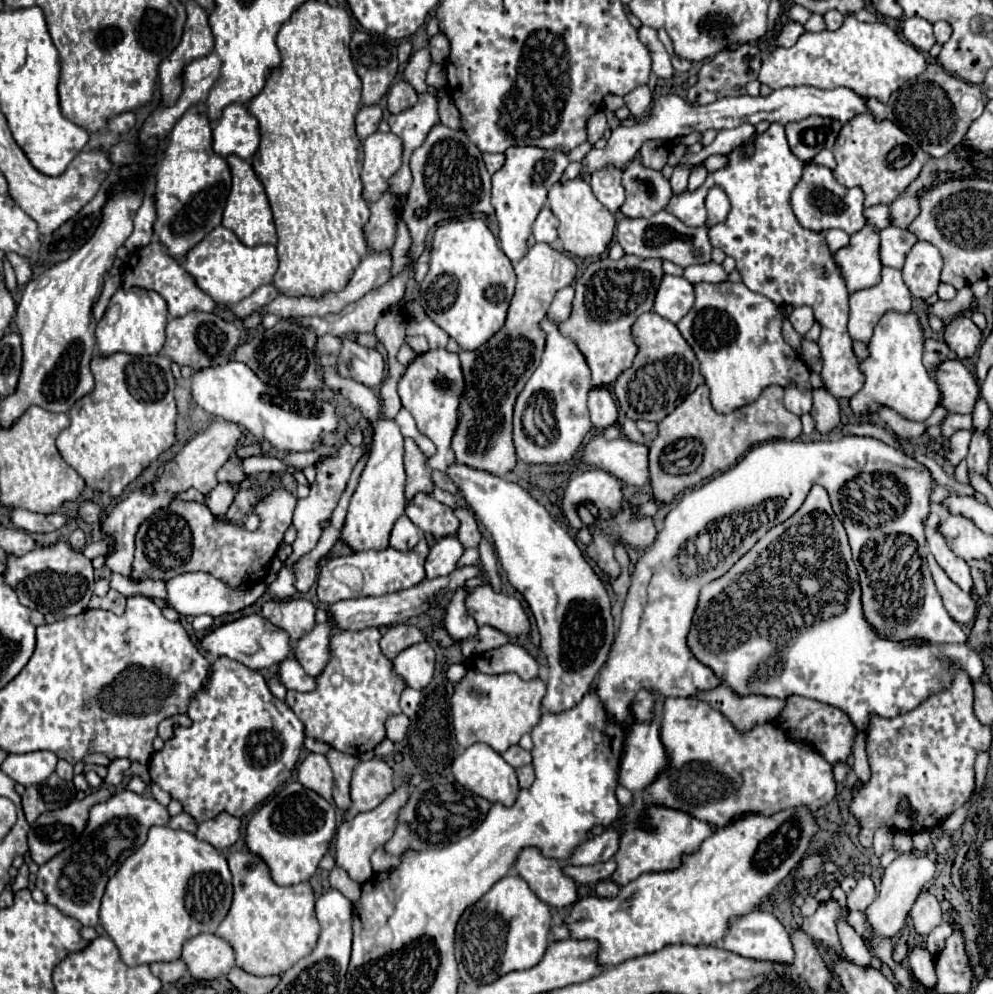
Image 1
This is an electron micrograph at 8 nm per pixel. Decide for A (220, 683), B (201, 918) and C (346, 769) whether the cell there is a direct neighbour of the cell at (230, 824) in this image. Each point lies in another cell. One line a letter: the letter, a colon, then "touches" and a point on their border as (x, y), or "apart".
A: touches (219, 814)
B: touches (209, 843)
C: apart

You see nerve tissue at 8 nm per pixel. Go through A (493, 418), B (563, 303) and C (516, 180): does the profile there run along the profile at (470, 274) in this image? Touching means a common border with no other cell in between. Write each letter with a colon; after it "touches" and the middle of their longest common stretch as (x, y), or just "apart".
A: touches (505, 318)
B: apart
C: touches (503, 251)

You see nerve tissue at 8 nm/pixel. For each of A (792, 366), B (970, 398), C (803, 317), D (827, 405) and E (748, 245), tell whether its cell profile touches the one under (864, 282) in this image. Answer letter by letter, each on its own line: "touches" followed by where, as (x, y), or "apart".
A: apart
B: apart
C: apart
D: apart
E: touches (841, 273)

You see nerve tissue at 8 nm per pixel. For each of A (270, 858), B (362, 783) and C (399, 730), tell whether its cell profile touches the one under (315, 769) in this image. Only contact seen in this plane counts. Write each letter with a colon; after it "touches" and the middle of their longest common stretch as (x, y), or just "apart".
A: touches (314, 792)
B: apart
C: apart

